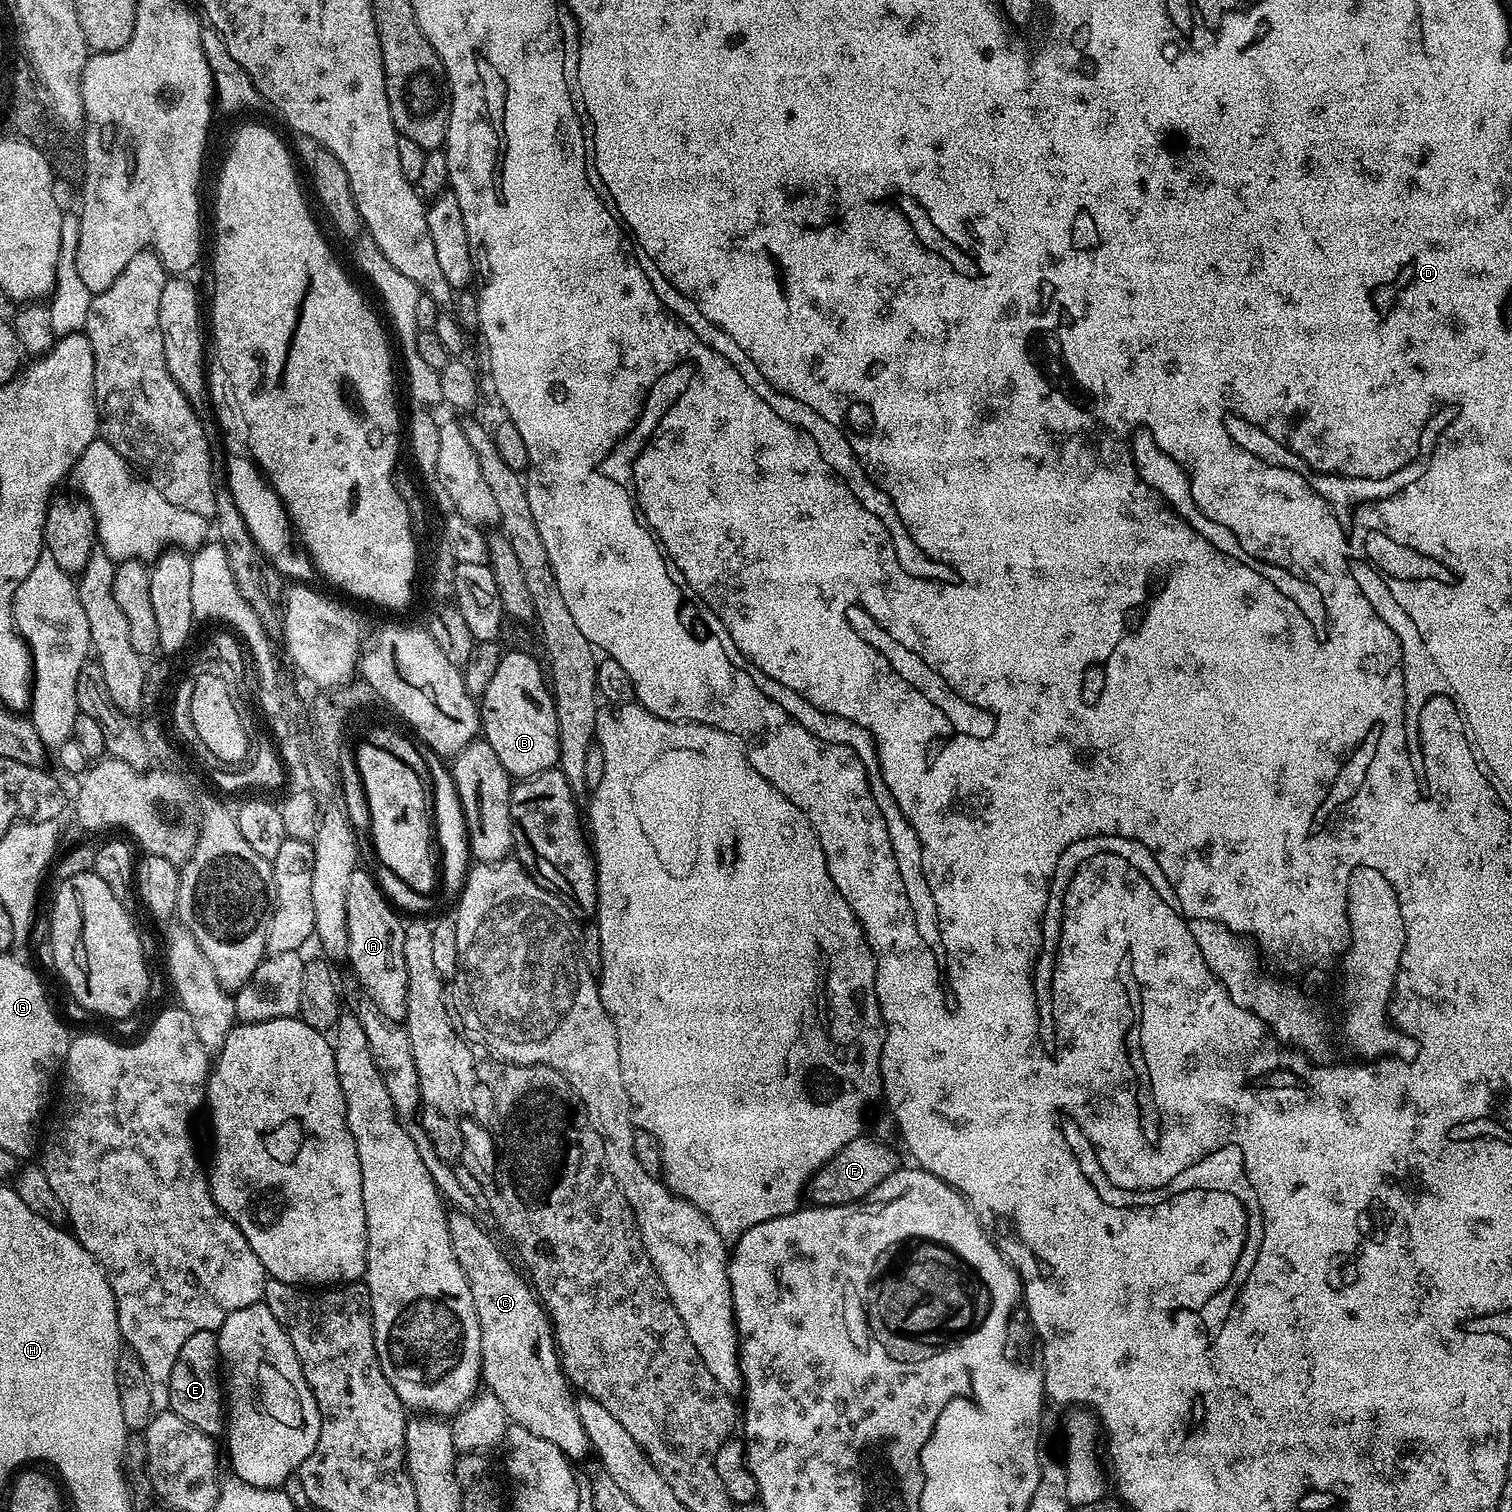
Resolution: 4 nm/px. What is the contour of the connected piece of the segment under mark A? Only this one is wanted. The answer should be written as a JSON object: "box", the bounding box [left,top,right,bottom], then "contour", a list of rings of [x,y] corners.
{"box":[346,870,408,1022],"contour":[[[357,870],[350,874],[346,889],[346,930],[348,931],[348,954],[346,963],[352,967],[358,983],[364,987],[363,995],[386,1018],[397,1022],[408,1019],[406,1010],[406,957],[402,955],[402,934],[405,921],[392,909],[382,889],[370,873]]]}

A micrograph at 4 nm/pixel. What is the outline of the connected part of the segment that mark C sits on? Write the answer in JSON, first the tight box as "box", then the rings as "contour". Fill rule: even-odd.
{"box":[448,1210,590,1462],"contour":[[[459,1210],[449,1211],[448,1229],[454,1258],[458,1258],[458,1266],[462,1266],[470,1282],[474,1310],[480,1319],[483,1387],[506,1406],[511,1423],[546,1438],[546,1442],[554,1442],[569,1461],[577,1462],[589,1455],[590,1445],[582,1418],[578,1418],[574,1389],[560,1366],[552,1321],[521,1269],[508,1261],[495,1238],[474,1217]]]}

